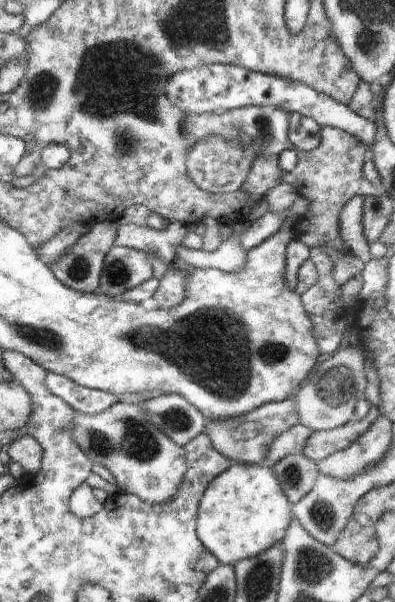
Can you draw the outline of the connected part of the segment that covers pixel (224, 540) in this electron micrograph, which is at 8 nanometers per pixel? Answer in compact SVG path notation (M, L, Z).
M232 462L232 466L215 476L206 487L197 508L196 534L220 565L234 566L236 562L258 556L270 547L281 544L294 518L291 505L271 467Z

